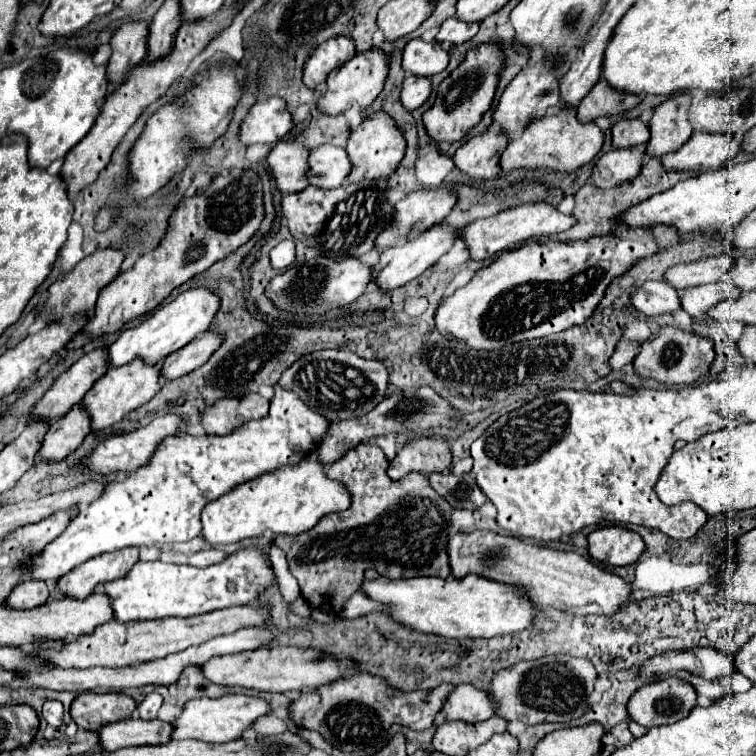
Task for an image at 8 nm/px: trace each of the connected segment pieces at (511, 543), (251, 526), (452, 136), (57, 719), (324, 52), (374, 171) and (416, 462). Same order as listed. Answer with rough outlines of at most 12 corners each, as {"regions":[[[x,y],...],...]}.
{"regions":[[[449,536],[455,578],[521,586],[541,608],[611,616],[629,582],[573,550]],[[307,456],[239,484],[201,514],[207,546],[303,534],[349,508]],[[469,50],[423,114],[435,144],[463,142],[491,108],[503,52]],[[59,700],[43,704],[43,718],[49,726],[63,724],[63,704]],[[335,36],[319,44],[303,66],[315,90],[329,72],[355,56],[355,42]],[[377,112],[351,132],[349,184],[387,180],[405,140]],[[443,438],[403,446],[387,468],[391,480],[411,472],[443,474],[451,466]]]}

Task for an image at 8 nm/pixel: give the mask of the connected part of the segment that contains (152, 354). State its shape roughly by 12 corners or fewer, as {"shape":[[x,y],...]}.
{"shape":[[181,292],[107,350],[109,368],[159,366],[207,332],[219,298]]}

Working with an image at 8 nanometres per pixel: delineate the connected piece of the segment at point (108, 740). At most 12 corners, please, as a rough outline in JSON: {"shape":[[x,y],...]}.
{"shape":[[127,718],[99,730],[101,748],[165,744],[173,724]]}

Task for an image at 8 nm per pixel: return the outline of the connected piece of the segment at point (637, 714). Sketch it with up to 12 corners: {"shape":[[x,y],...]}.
{"shape":[[681,678],[645,684],[631,696],[631,720],[651,728],[685,718],[697,704]]}

